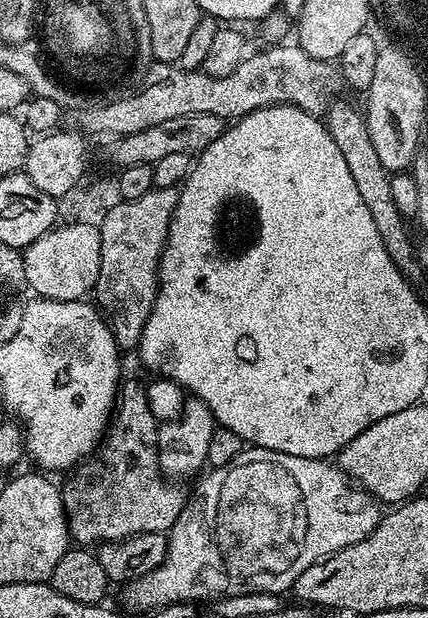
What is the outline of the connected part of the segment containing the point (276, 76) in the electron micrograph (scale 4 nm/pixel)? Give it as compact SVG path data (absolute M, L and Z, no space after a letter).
M300 45L293 47L269 47L266 51L246 54L245 59L235 69L235 73L227 73L227 77L211 77L204 70L184 71L180 65L154 62L145 75L145 84L134 95L125 95L122 99L113 99L102 107L89 107L78 110L76 126L82 132L93 135L109 135L108 137L124 137L131 133L139 133L143 129L151 129L155 125L163 125L163 121L171 121L171 117L187 117L191 113L211 113L226 121L242 119L255 109L274 107L280 103L289 103L306 111L308 115L320 116L326 110L327 100L337 90L342 90L343 80L340 70L332 62L311 57Z

